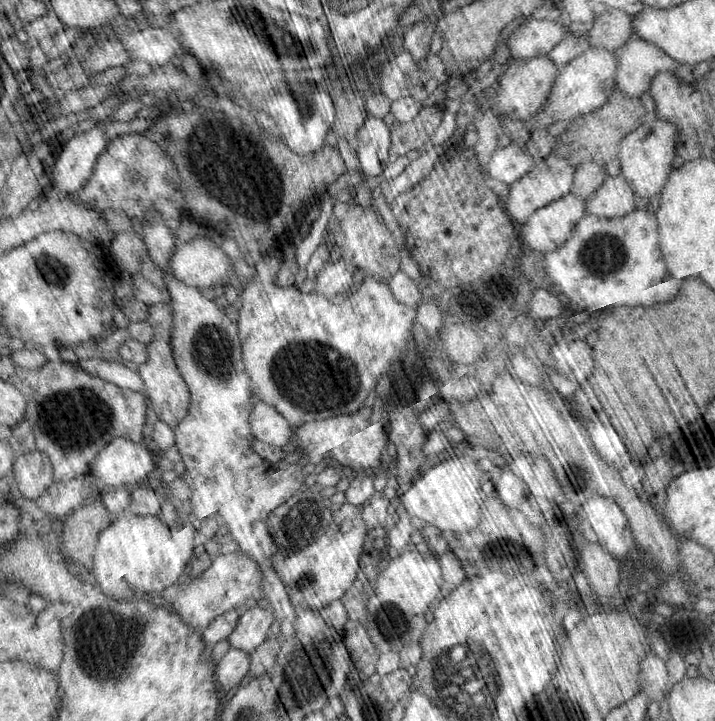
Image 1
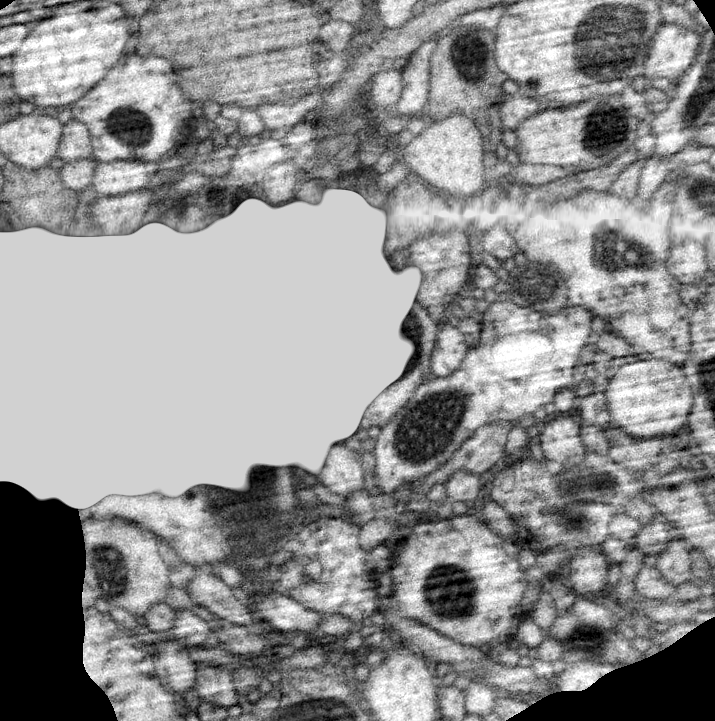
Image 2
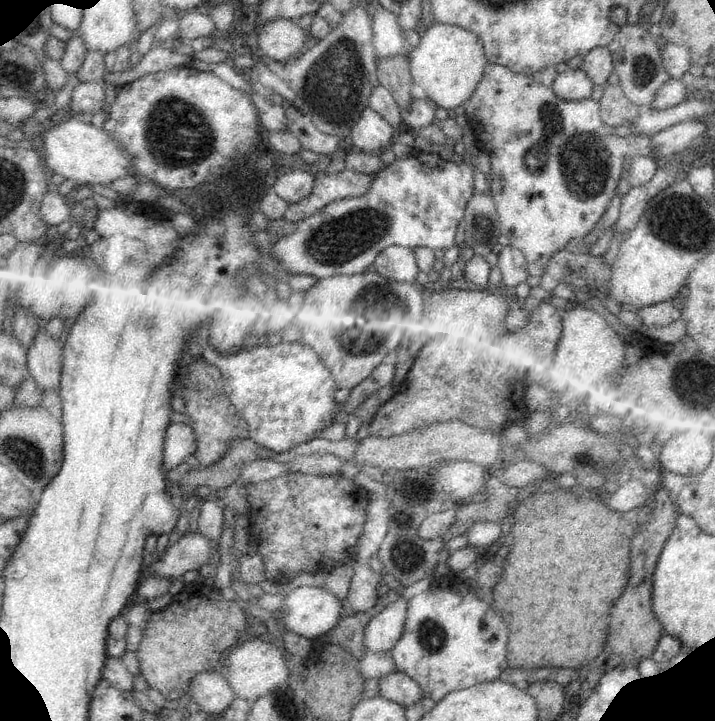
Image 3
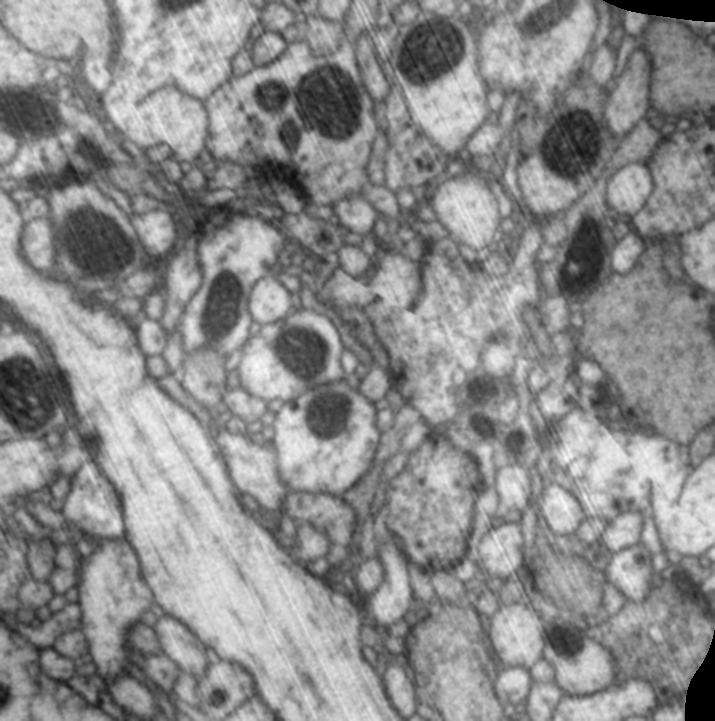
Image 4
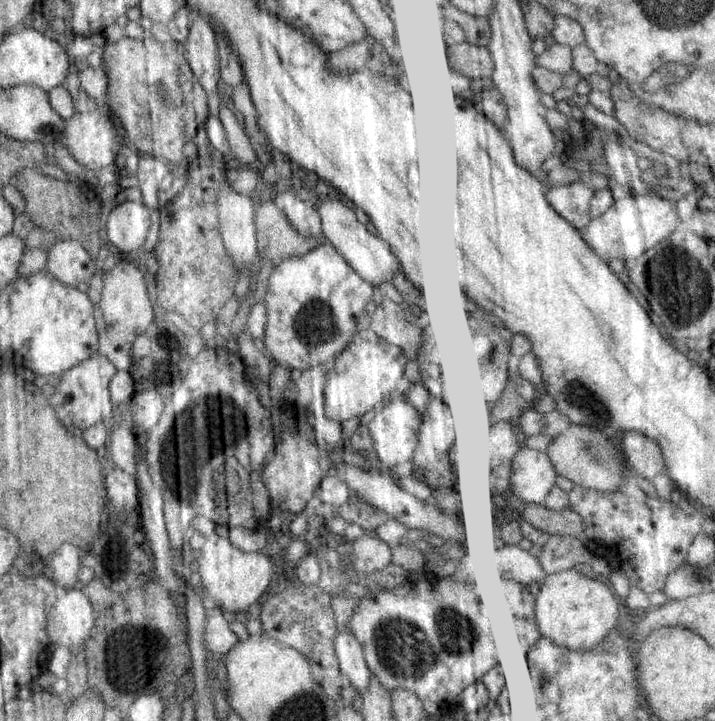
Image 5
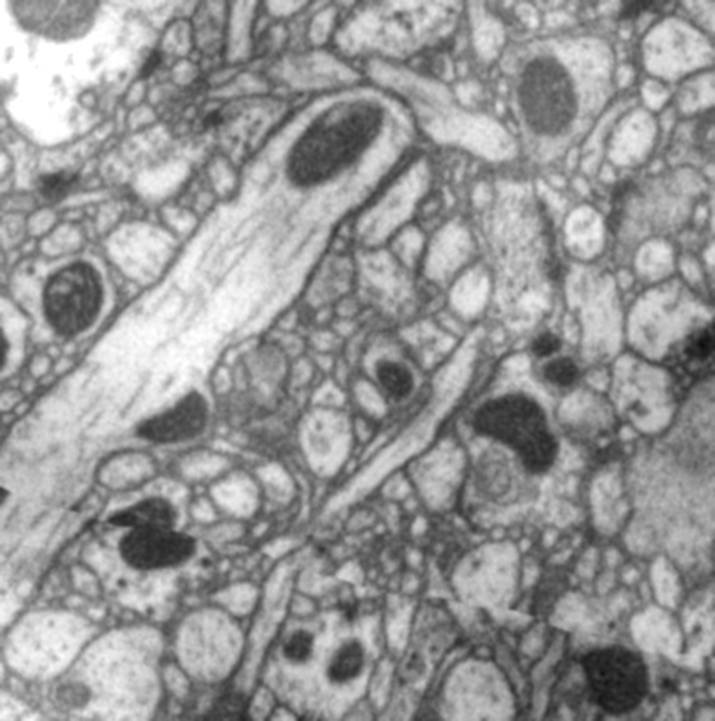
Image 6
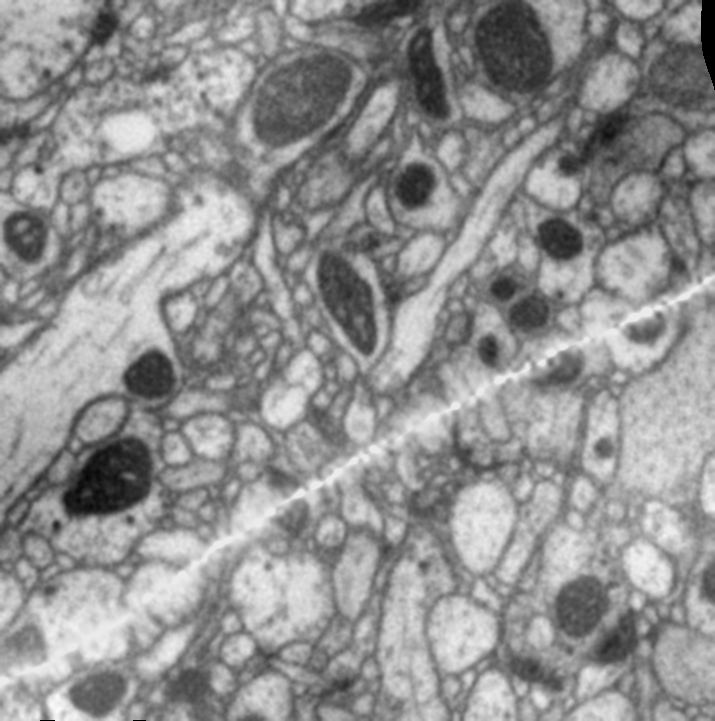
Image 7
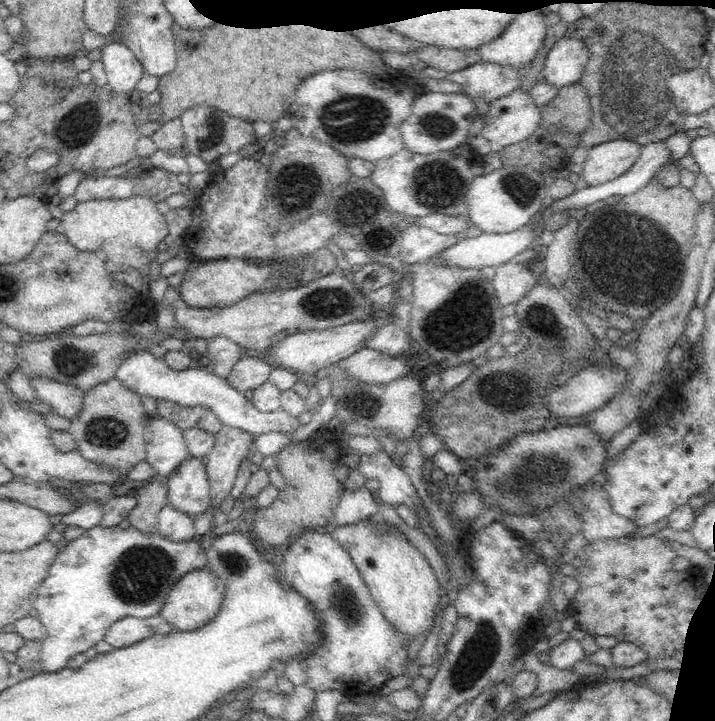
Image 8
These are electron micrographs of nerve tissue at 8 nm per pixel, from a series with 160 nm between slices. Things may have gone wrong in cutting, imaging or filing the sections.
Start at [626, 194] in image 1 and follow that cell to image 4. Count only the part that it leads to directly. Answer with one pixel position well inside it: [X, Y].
[622, 531]

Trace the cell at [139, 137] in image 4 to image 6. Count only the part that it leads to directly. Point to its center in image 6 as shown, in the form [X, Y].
[210, 644]

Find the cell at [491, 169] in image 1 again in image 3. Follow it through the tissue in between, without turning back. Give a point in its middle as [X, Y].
[310, 611]

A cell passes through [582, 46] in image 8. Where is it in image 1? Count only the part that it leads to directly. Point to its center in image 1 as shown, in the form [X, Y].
[647, 154]

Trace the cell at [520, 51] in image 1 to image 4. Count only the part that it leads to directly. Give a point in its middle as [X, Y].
[512, 684]

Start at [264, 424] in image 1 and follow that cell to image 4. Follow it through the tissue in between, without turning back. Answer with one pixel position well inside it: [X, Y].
[269, 300]

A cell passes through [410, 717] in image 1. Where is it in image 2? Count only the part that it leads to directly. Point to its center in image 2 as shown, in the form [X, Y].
[675, 48]

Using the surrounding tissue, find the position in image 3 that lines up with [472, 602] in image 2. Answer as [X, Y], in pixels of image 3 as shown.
[181, 117]

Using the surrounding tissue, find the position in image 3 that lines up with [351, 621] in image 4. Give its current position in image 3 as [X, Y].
[164, 525]

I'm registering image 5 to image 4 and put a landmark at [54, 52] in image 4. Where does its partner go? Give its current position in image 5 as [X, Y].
[681, 634]

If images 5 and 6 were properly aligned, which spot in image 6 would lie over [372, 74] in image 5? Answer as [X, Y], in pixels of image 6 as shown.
[331, 73]

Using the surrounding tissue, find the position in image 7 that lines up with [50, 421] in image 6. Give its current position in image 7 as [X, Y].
[15, 374]

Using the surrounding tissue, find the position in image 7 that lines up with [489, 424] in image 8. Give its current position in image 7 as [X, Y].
[341, 136]

